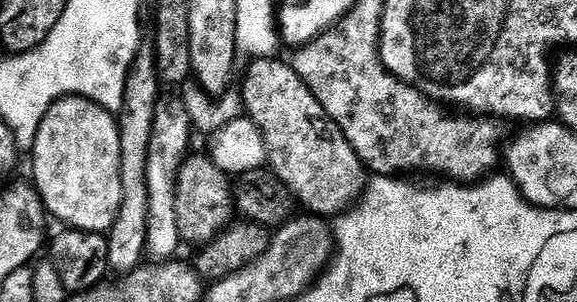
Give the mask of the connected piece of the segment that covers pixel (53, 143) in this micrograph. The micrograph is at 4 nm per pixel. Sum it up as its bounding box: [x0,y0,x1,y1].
[32,95,122,232]

